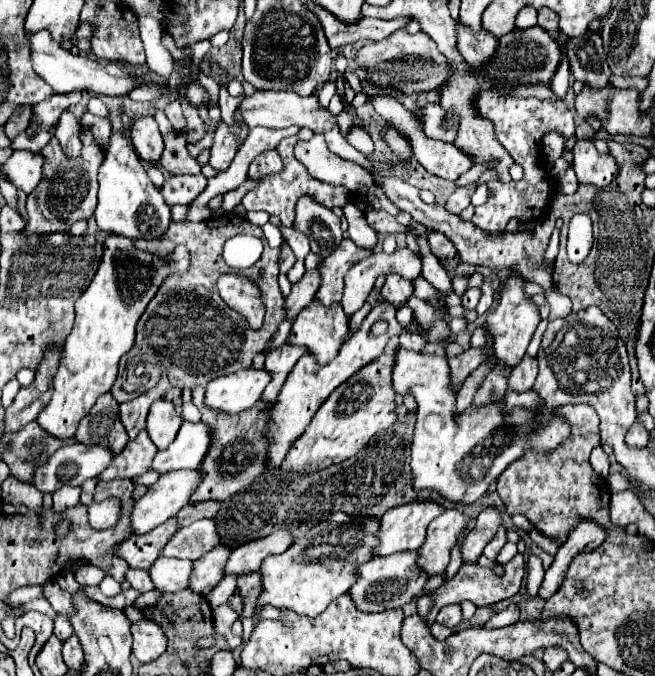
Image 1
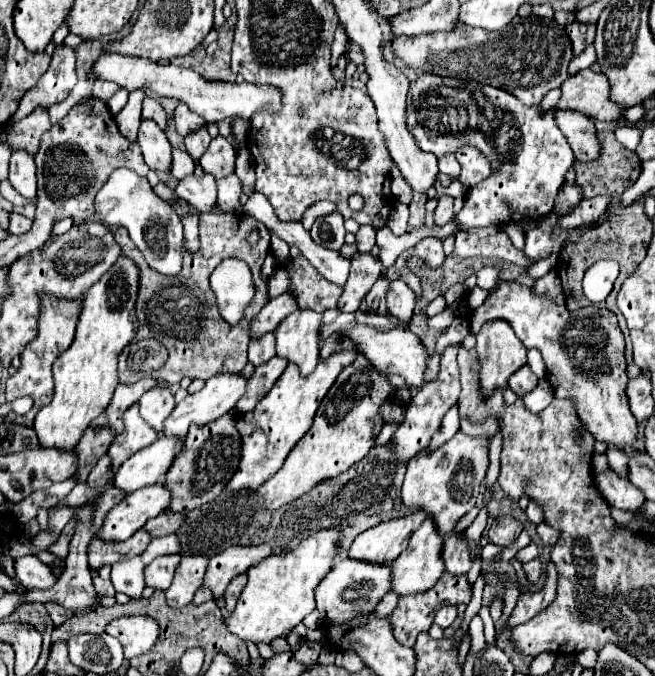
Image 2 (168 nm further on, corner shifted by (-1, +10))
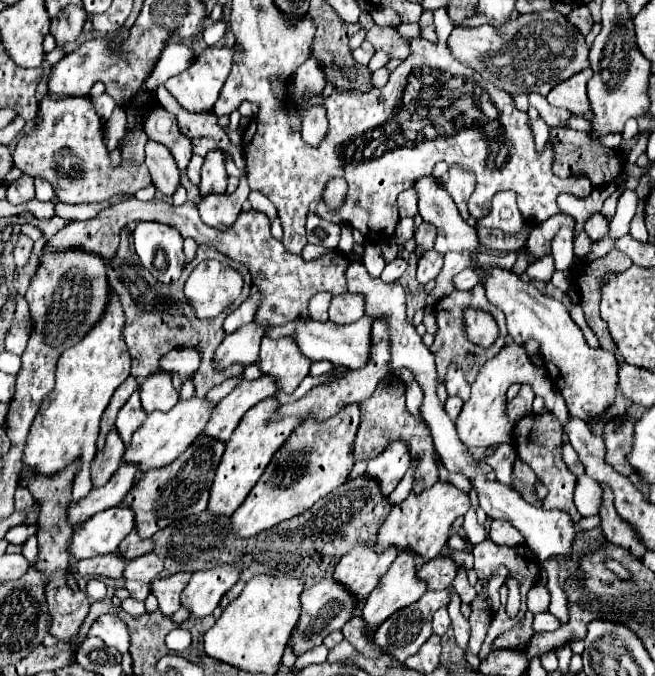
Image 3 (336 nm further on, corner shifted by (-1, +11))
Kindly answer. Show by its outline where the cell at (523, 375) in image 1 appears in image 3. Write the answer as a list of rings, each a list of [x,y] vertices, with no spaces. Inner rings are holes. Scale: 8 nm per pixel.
[[[523,383],[521,389],[519,389],[519,393],[517,393],[517,397],[513,397],[513,399],[507,403],[507,413],[509,413],[509,421],[511,421],[511,423],[517,421],[519,417],[531,413],[533,397],[535,397],[533,387],[527,385],[527,383]]]

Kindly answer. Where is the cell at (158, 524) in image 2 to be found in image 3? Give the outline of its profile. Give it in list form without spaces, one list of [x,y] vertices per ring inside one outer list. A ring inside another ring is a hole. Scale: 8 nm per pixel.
[[[137,531],[129,533],[129,537],[125,537],[125,541],[121,541],[119,545],[119,553],[125,553],[125,557],[129,559],[135,559],[135,557],[141,557],[145,553],[151,553],[155,547],[155,541],[149,537],[149,539],[141,539]]]

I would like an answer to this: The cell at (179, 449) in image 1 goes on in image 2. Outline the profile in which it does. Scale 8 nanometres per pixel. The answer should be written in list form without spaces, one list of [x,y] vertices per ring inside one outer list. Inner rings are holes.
[[[159,438],[157,442],[153,442],[147,448],[141,448],[137,454],[133,454],[119,466],[113,486],[125,494],[131,494],[141,486],[151,486],[159,482],[167,474],[169,466],[173,464],[173,458],[181,450],[183,440]]]

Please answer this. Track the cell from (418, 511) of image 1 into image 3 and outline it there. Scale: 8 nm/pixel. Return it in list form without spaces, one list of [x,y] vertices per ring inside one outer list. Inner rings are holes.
[[[357,543],[347,555],[341,557],[333,577],[337,577],[343,585],[349,585],[349,589],[353,589],[357,597],[361,597],[361,603],[365,603],[365,597],[373,591],[377,581],[395,561],[397,553],[399,549],[395,549],[393,545],[389,545],[383,553],[377,553],[375,543]]]

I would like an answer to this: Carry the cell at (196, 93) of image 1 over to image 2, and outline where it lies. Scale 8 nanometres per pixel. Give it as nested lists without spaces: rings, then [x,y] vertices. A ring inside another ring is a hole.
[[[101,54],[95,64],[93,72],[99,80],[115,82],[125,90],[145,90],[157,96],[169,96],[185,102],[193,112],[201,114],[207,122],[219,122],[229,116],[241,116],[245,120],[251,118],[253,110],[267,108],[277,112],[281,108],[281,92],[273,86],[255,86],[255,84],[229,84],[229,82],[207,82],[195,70],[179,68],[173,64],[155,64],[147,58],[127,58],[121,54]]]

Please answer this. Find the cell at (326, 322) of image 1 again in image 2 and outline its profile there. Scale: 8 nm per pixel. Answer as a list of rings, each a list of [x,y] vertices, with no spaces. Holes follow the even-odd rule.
[[[295,310],[275,330],[277,356],[297,364],[301,376],[309,376],[319,362],[321,318],[311,310]]]

